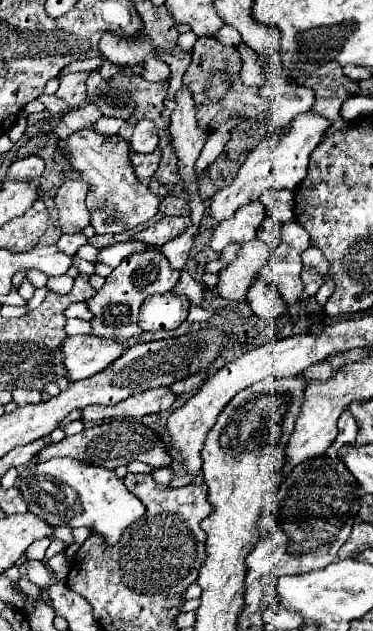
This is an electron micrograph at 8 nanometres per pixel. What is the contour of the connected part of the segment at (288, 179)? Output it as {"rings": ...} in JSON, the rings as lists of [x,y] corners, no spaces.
{"rings":[[[308,111],[308,113],[302,113],[300,117],[296,117],[296,121],[292,121],[288,133],[276,145],[264,143],[264,141],[258,143],[258,147],[250,151],[246,163],[240,167],[234,181],[212,195],[210,207],[208,207],[208,217],[214,219],[216,223],[230,219],[230,217],[234,217],[236,209],[256,201],[268,189],[290,189],[290,191],[294,191],[306,175],[310,153],[320,143],[324,129],[328,129],[328,121],[324,121],[324,117],[316,117],[314,113]]]}

